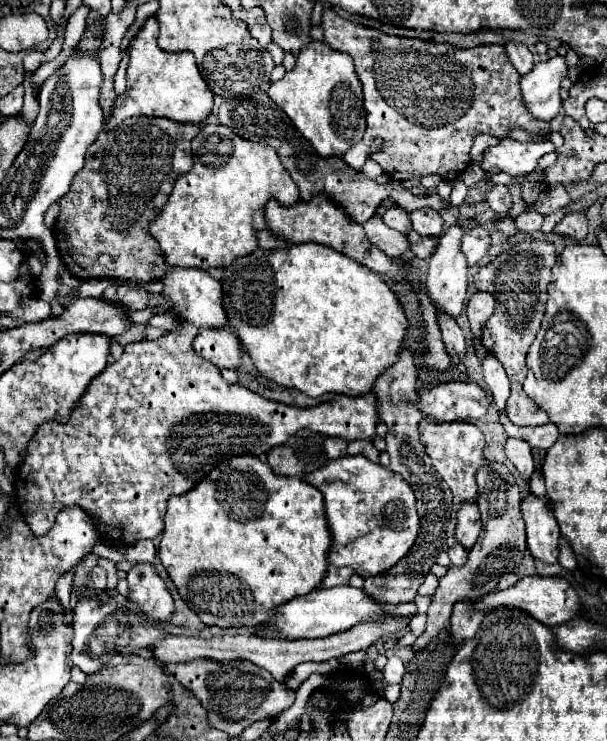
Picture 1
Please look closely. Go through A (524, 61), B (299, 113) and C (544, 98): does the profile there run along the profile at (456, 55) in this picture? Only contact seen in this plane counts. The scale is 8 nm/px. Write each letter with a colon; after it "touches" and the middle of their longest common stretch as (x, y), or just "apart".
A: touches (511, 62)
B: touches (361, 89)
C: touches (525, 107)

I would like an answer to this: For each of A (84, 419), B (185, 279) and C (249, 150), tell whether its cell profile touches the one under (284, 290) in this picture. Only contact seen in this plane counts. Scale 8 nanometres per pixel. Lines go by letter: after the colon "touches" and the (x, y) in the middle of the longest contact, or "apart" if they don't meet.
A: touches (353, 396)
B: touches (223, 304)
C: touches (238, 257)

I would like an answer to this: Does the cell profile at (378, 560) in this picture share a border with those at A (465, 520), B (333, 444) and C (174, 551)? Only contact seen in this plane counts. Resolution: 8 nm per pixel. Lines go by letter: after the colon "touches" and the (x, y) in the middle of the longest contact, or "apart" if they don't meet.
A: apart
B: touches (336, 458)
C: touches (325, 513)

